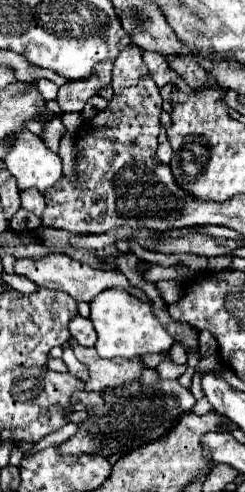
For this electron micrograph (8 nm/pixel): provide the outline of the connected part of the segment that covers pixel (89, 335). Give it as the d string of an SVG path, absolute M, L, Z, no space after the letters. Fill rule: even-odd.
M80 314L74 316L68 324L68 330L70 330L70 336L84 347L94 347L97 341L97 334L94 330L92 322L88 318L82 318Z

